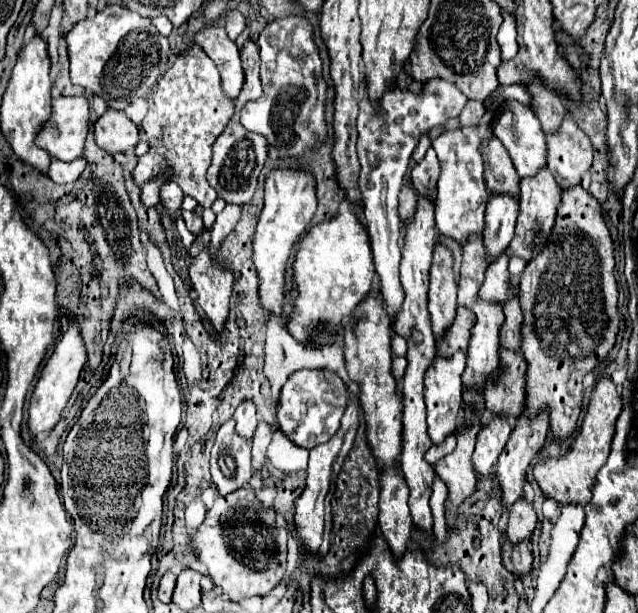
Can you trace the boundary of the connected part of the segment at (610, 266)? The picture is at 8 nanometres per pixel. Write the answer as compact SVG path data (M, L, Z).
M581 185L565 189L563 201L557 211L557 221L551 231L551 239L545 249L535 255L525 271L521 273L521 309L525 315L523 321L523 345L521 353L527 361L527 417L533 417L537 409L547 409L549 415L549 437L563 443L575 431L581 399L583 399L583 377L601 363L607 353L613 349L617 331L619 331L619 313L617 313L617 283L615 283L615 257L613 257L613 239L603 221L601 203L589 195Z

